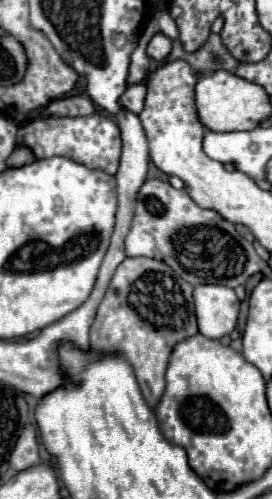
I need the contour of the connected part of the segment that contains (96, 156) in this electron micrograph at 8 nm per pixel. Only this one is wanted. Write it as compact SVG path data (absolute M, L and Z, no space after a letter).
M95 112L91 116L77 116L77 118L45 118L33 120L19 128L19 144L33 150L35 158L51 158L51 156L65 156L81 162L89 168L99 168L109 174L117 172L119 156L121 156L121 136L119 126L105 114Z

